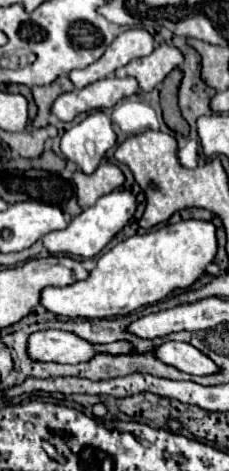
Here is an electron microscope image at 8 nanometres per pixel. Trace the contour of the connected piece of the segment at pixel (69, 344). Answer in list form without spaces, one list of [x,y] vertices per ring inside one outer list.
[[[41,330],[29,336],[27,354],[33,362],[57,362],[57,364],[79,364],[93,358],[97,352],[121,354],[131,352],[129,342],[113,342],[105,346],[93,346],[71,332],[63,330]]]

